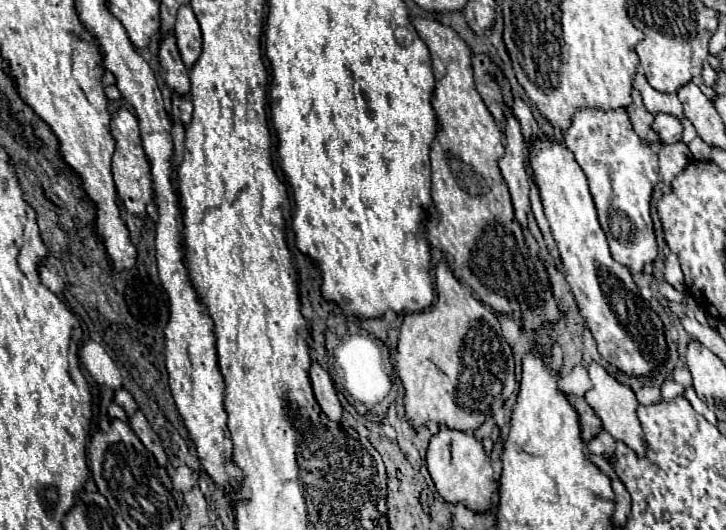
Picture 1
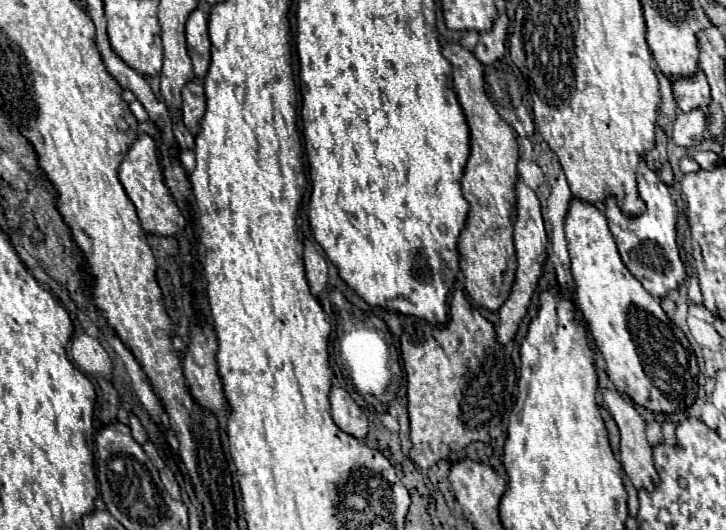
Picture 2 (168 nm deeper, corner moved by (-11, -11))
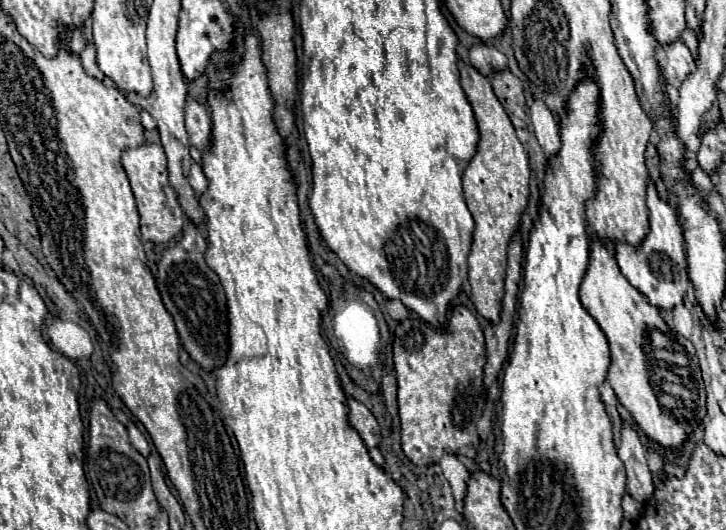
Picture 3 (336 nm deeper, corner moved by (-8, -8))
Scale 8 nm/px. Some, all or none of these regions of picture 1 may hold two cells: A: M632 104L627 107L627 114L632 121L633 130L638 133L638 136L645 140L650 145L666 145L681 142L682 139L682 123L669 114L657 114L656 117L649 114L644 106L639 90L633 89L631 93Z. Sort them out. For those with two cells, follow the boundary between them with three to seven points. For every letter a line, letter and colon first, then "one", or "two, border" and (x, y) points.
A: two, border (654, 117), (650, 126), (657, 136), (658, 143)

